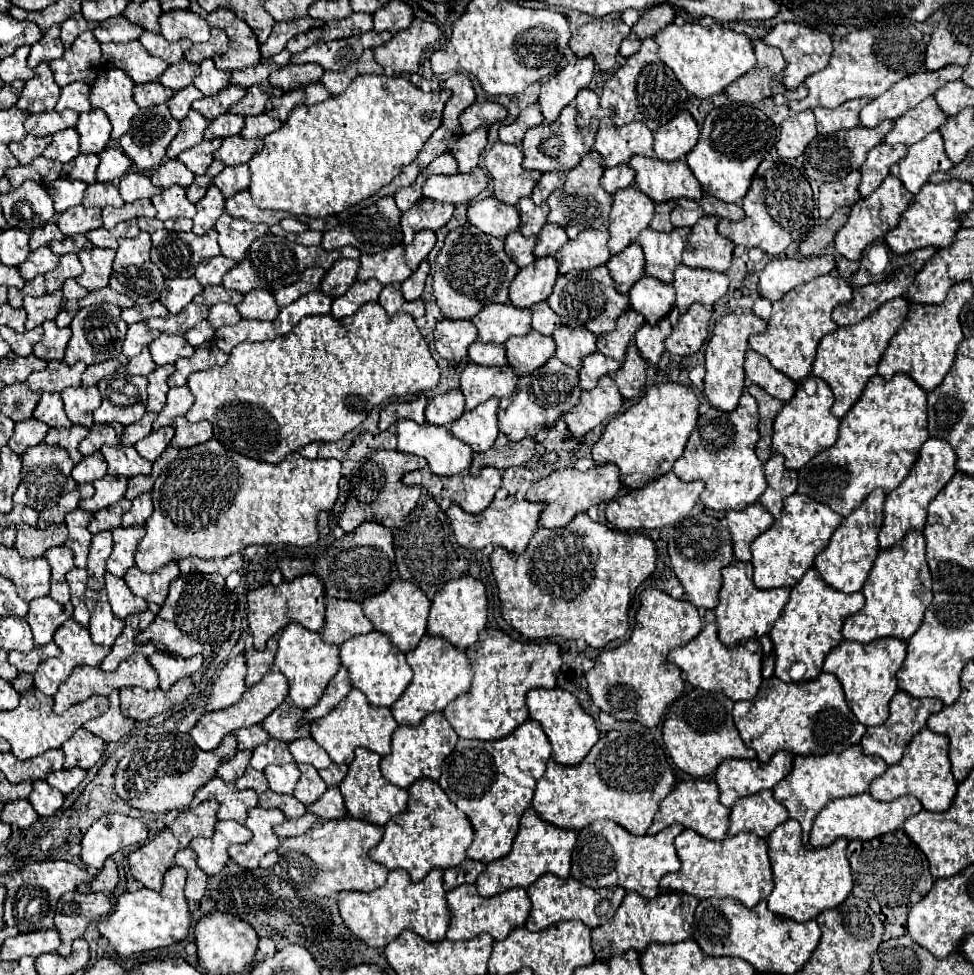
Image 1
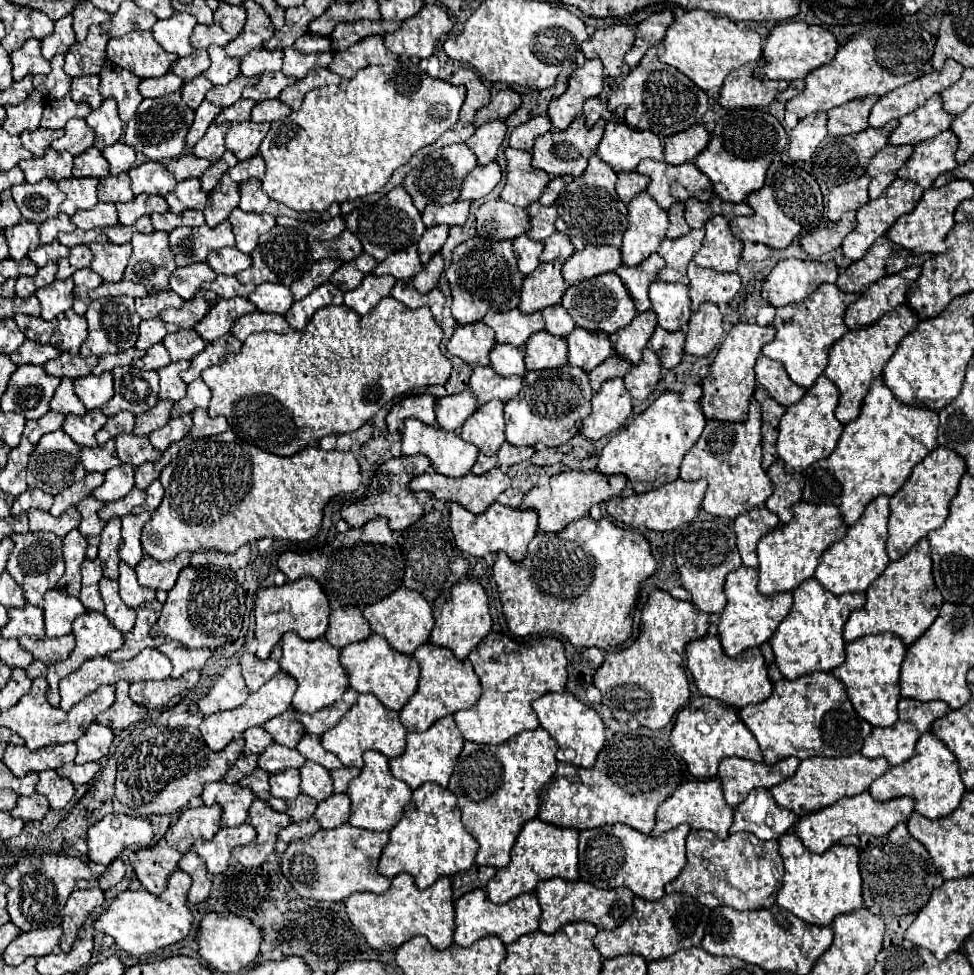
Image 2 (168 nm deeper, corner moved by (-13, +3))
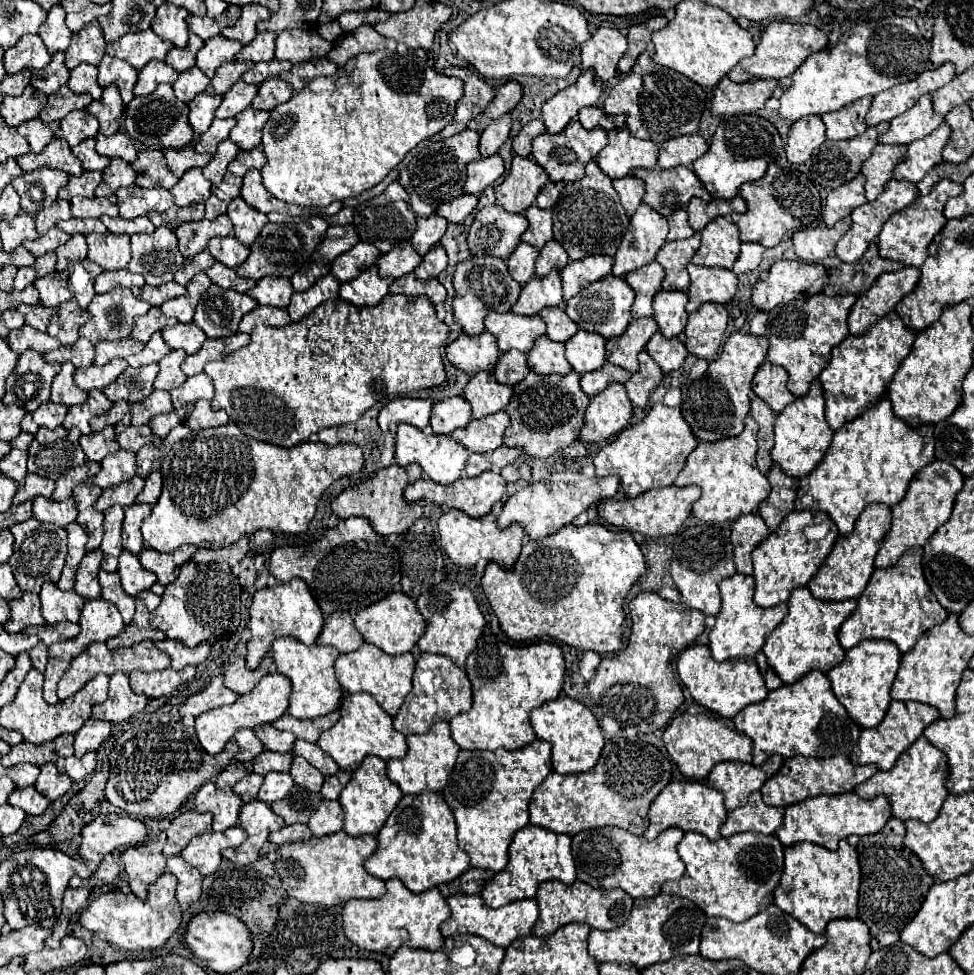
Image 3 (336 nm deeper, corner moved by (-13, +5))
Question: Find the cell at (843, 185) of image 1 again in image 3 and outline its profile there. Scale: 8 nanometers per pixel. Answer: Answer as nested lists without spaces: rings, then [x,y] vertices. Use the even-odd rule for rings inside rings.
[[[859,174],[851,182],[845,182],[843,186],[839,186],[839,188],[835,188],[835,190],[831,190],[827,194],[825,208],[823,208],[823,222],[829,228],[835,222],[839,222],[841,218],[849,216],[853,212],[853,208],[857,208],[857,206],[867,202],[863,184],[865,184],[865,176]]]

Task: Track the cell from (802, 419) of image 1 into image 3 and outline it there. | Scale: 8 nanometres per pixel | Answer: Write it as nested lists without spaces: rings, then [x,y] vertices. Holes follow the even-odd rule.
[[[819,380],[811,382],[811,388],[805,396],[791,402],[775,422],[775,446],[771,450],[771,458],[781,466],[787,476],[803,478],[823,460],[827,448],[831,446],[833,430],[825,420],[825,396]]]

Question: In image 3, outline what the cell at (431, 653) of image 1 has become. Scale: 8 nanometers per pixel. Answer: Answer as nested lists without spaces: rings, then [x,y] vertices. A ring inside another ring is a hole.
[[[423,652],[417,658],[417,666],[415,666],[415,674],[413,674],[413,692],[409,692],[405,696],[405,702],[403,702],[401,710],[397,712],[397,716],[393,718],[393,724],[405,736],[423,734],[435,722],[439,722],[433,718],[441,718],[441,720],[449,722],[459,712],[469,710],[471,704],[473,704],[473,690],[471,690],[467,672],[463,668],[455,666],[447,656]]]

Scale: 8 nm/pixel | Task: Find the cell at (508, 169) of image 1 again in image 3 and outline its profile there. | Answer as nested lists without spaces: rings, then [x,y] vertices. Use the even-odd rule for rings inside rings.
[[[513,156],[509,176],[503,184],[495,188],[497,204],[501,204],[509,212],[525,212],[533,202],[541,188],[549,182],[547,172],[533,160],[523,156]]]

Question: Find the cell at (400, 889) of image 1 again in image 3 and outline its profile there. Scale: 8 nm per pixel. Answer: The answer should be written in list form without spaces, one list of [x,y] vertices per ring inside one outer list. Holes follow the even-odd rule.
[[[399,878],[385,882],[387,892],[377,900],[353,898],[343,906],[343,928],[347,938],[369,952],[379,952],[391,956],[399,946],[439,950],[445,944],[439,926],[449,918],[449,906],[437,888],[425,890],[423,894],[413,894]]]

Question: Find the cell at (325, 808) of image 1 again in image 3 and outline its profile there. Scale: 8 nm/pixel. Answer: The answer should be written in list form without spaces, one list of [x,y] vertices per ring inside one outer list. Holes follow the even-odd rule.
[[[321,800],[313,818],[307,822],[315,836],[335,834],[343,828],[343,808],[337,800]]]

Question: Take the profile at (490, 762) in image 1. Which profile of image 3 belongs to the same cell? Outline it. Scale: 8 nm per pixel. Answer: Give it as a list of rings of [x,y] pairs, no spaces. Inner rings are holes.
[[[539,738],[517,750],[459,752],[457,764],[443,788],[443,796],[457,820],[459,846],[471,856],[473,868],[501,872],[507,866],[507,850],[515,832],[529,824],[529,798],[549,772],[551,744]]]

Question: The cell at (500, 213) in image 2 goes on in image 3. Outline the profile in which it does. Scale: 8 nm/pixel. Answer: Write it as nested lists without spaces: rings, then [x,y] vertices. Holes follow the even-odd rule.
[[[499,204],[485,206],[477,210],[471,224],[469,250],[471,254],[491,254],[507,260],[527,226],[529,222],[523,214],[511,214]]]

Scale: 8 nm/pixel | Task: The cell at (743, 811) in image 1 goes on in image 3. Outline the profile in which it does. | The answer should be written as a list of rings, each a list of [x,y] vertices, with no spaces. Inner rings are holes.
[[[753,794],[745,806],[735,808],[729,812],[727,822],[721,826],[721,836],[731,836],[737,832],[761,832],[761,834],[775,834],[783,824],[785,808],[767,806],[759,794]]]

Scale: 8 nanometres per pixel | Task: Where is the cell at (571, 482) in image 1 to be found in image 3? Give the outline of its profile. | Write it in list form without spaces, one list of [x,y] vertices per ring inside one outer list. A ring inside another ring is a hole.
[[[557,472],[549,480],[539,480],[535,484],[529,484],[525,490],[513,494],[505,506],[501,516],[497,518],[499,526],[505,528],[511,522],[519,522],[525,526],[525,532],[531,540],[551,536],[559,532],[565,524],[569,524],[573,518],[577,518],[585,508],[589,508],[597,500],[613,498],[615,492],[621,486],[619,476],[605,476],[605,478],[587,478],[585,474],[569,474],[569,472]]]

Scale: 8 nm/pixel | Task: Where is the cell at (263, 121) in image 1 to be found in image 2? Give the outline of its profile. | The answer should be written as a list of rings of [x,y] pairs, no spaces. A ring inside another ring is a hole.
[[[279,98],[265,100],[265,102],[255,104],[255,108],[251,112],[251,120],[253,122],[273,122],[273,120],[287,116],[289,112],[291,112],[291,108],[287,108],[287,104],[283,104]]]

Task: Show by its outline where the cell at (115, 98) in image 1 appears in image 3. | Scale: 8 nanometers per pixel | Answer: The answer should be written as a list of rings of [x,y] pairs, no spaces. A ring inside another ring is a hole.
[[[105,56],[99,64],[99,86],[107,88],[111,84],[115,84],[121,92],[121,98],[125,104],[129,104],[133,100],[133,86],[137,82],[137,70],[125,62],[125,60],[117,60],[111,56]]]

